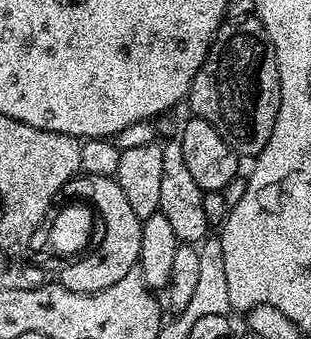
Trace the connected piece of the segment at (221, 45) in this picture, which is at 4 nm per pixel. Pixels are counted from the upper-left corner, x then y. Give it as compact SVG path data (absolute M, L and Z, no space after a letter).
M250 17L236 21L226 21L221 24L213 42L209 44L209 52L199 69L195 73L195 81L191 81L191 89L187 96L187 104L194 116L206 119L217 132L227 141L231 150L238 156L256 157L271 141L271 129L275 129L275 117L279 113L281 104L281 82L279 69L275 61L275 49L269 40L269 34L263 29L260 19Z

